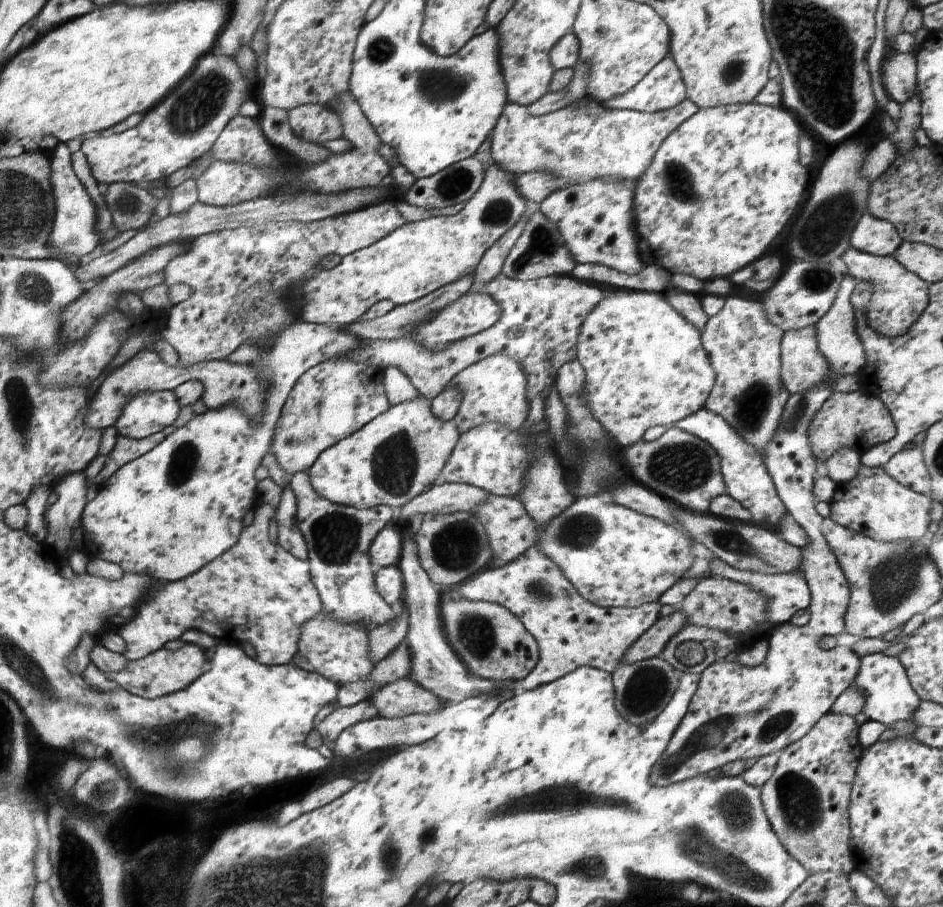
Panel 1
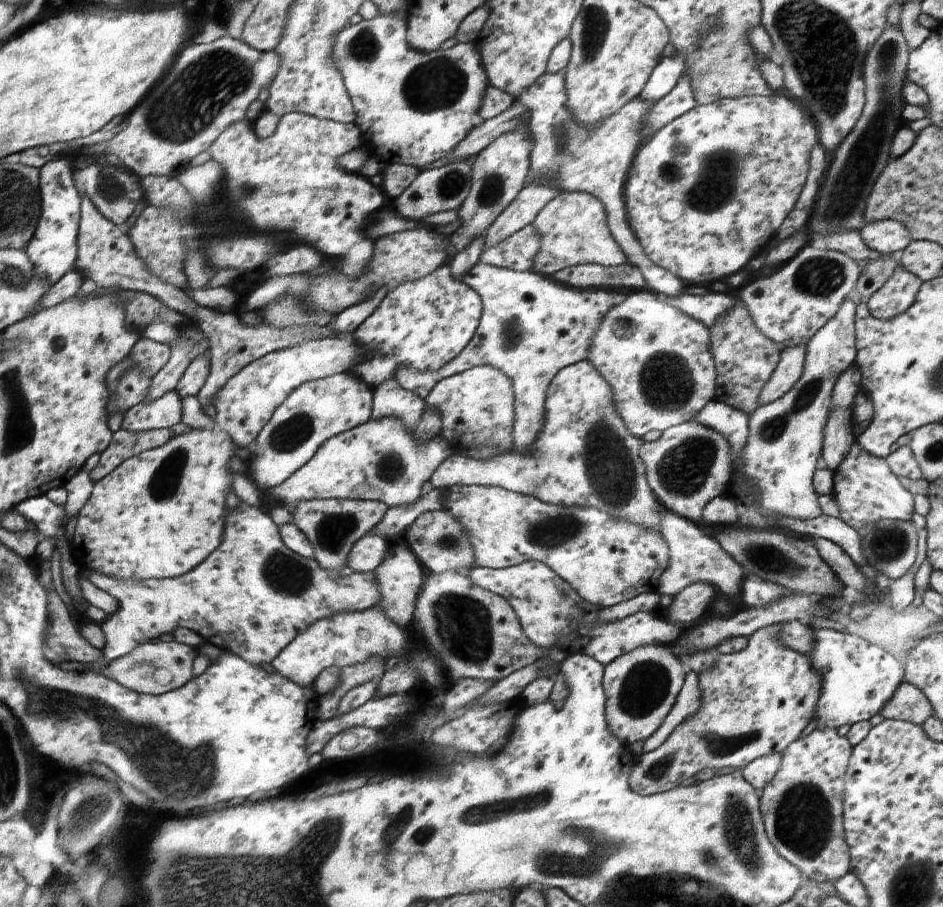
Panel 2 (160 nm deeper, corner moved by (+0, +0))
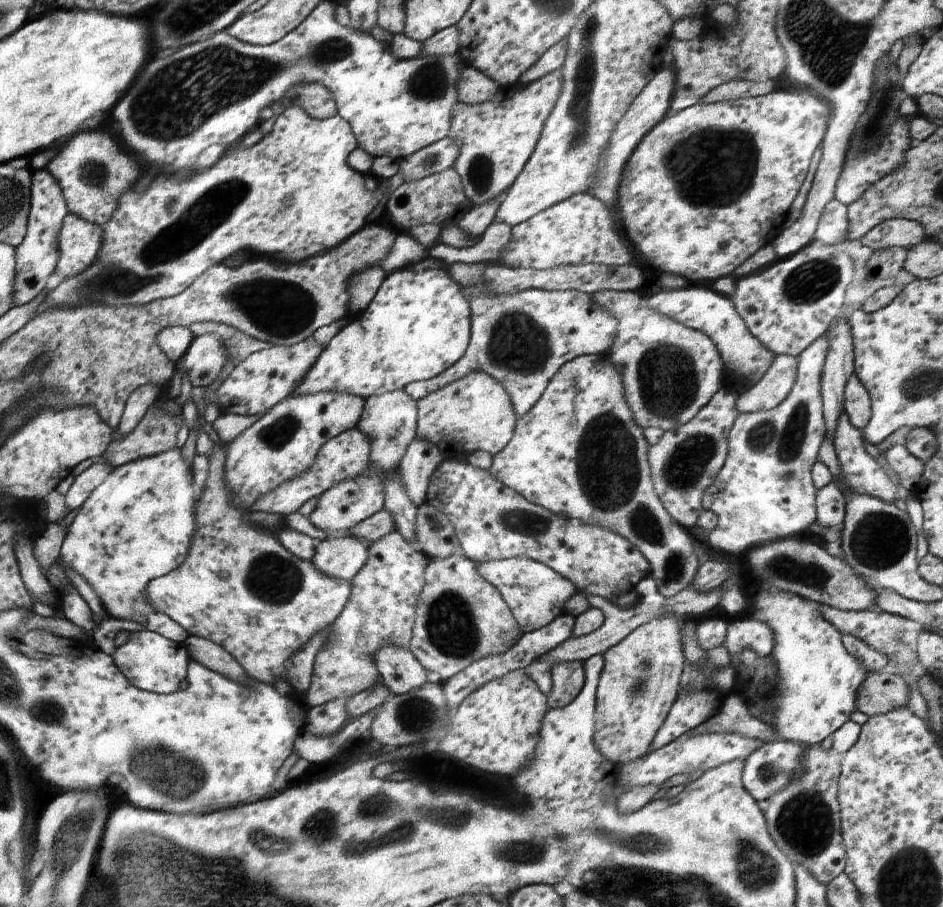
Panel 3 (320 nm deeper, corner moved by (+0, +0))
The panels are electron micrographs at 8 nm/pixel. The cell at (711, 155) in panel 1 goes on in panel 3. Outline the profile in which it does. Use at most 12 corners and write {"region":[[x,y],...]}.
{"region":[[698,102],[622,171],[623,232],[711,285],[772,244],[831,106]]}

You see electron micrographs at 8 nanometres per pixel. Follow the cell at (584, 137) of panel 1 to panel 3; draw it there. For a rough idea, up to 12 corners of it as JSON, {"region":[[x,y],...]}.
{"region":[[462,66],[458,102],[475,105],[500,85],[482,71]]}

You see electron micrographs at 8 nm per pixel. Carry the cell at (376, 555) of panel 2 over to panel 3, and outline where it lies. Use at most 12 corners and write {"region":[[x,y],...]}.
{"region":[[342,534],[321,540],[312,562],[327,576],[352,581],[369,546]]}

